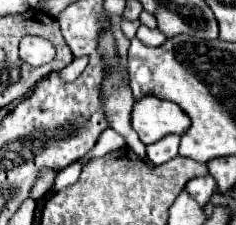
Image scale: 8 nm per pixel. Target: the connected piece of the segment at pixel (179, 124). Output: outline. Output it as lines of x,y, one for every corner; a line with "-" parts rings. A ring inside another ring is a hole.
146,95
134,103
132,129
144,145
150,145
170,133
184,135
190,129
190,117
176,103

